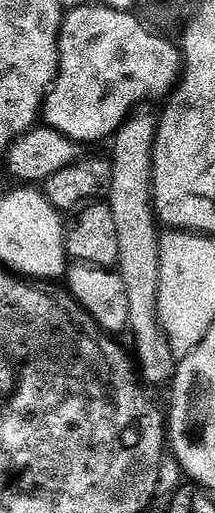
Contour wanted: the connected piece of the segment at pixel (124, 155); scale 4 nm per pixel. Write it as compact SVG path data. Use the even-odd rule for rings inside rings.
M140 107L127 118L111 145L111 198L113 224L117 226L117 247L119 263L117 272L129 291L129 333L135 336L134 356L142 376L153 384L170 382L177 364L171 343L163 334L163 324L159 321L159 239L160 226L155 216L155 202L151 192L151 172L153 171L153 151L155 136L159 130L159 117L151 114L147 107ZM159 228L159 229L158 229ZM139 356L139 357L138 357Z

